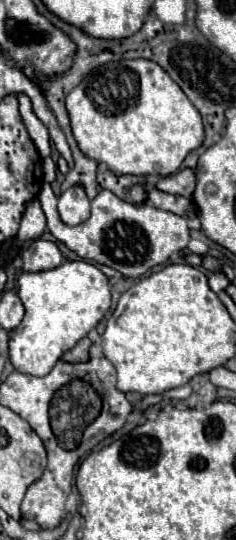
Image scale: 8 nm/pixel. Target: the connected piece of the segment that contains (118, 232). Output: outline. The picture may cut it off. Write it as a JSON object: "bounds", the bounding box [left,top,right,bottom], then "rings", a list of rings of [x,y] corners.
{"bounds":[39,184,189,278],"rings":[[[43,184],[39,202],[47,216],[47,230],[59,242],[63,242],[79,258],[111,266],[125,278],[141,278],[153,266],[165,264],[173,254],[187,248],[189,242],[189,228],[185,218],[153,208],[151,204],[129,204],[109,190],[101,190],[95,196],[91,202],[91,218],[79,226],[67,226],[61,222],[55,206],[55,194],[49,184]]]}

